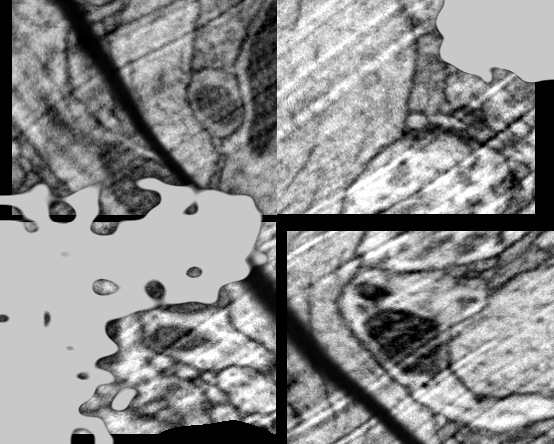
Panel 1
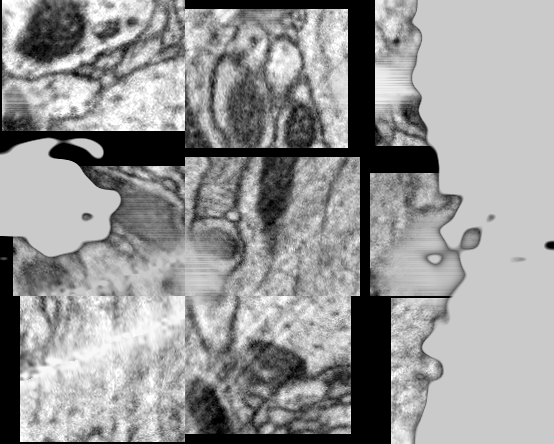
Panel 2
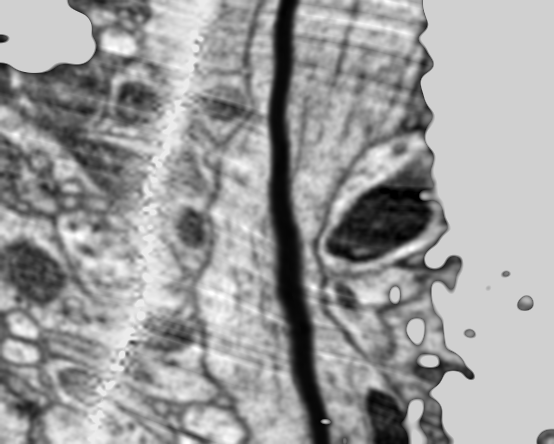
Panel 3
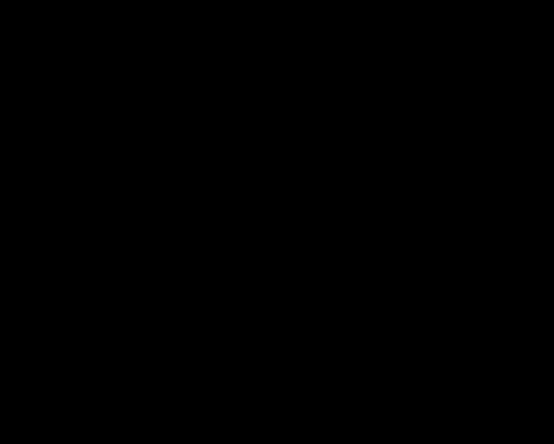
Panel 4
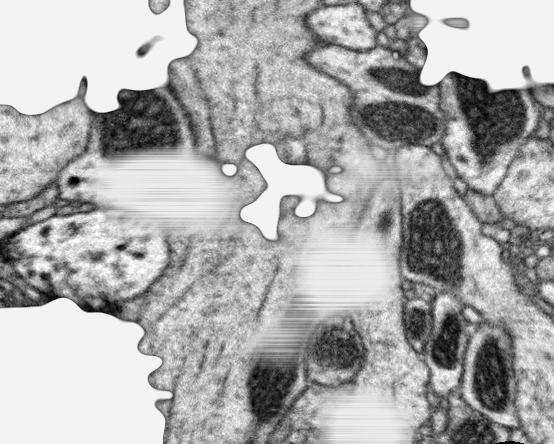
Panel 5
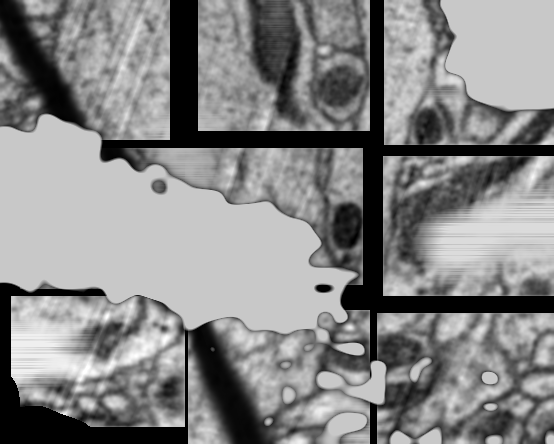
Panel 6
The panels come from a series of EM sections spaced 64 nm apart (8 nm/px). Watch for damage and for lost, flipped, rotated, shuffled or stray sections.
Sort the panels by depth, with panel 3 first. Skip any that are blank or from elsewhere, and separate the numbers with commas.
3, 2, 6, 1, 5

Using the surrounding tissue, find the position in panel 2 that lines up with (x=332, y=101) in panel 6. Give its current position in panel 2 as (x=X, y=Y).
(x=226, y=256)

